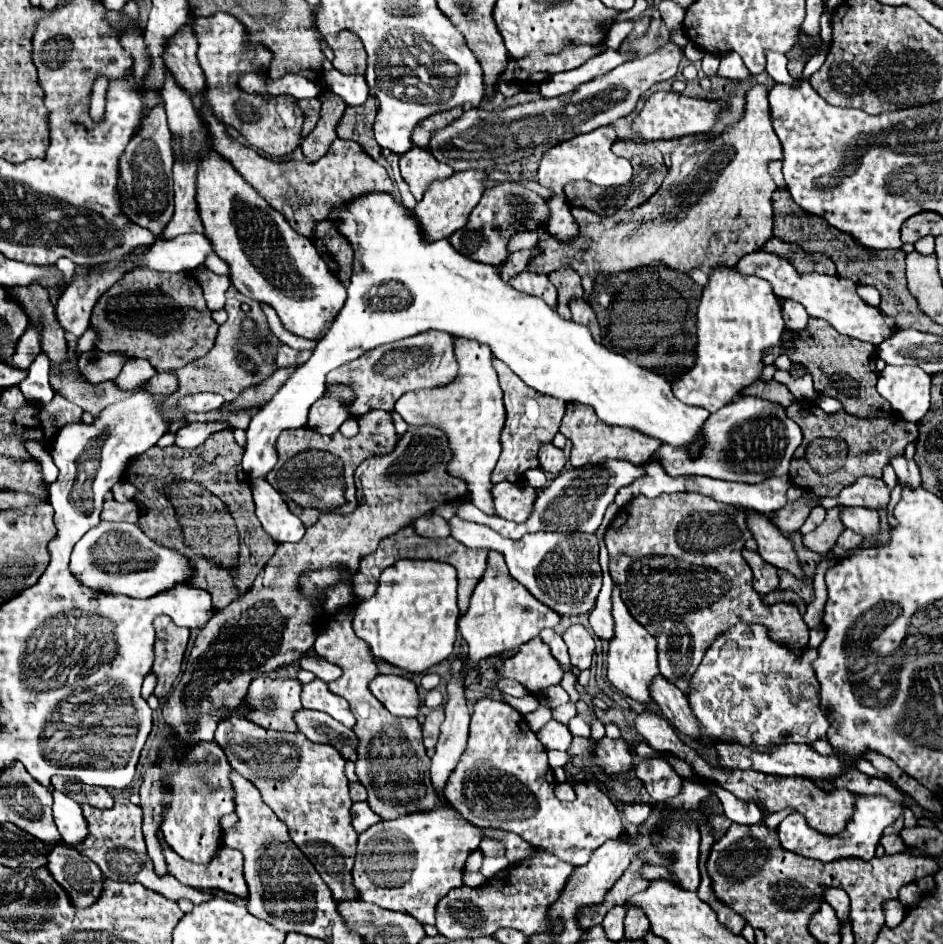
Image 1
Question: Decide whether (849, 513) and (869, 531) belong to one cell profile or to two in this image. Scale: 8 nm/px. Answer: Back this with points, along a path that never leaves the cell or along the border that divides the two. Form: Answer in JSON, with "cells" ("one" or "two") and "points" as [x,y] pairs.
{"cells":"one","points":[[858,520]]}

